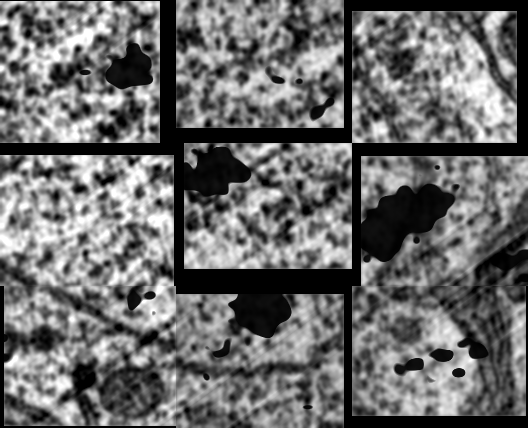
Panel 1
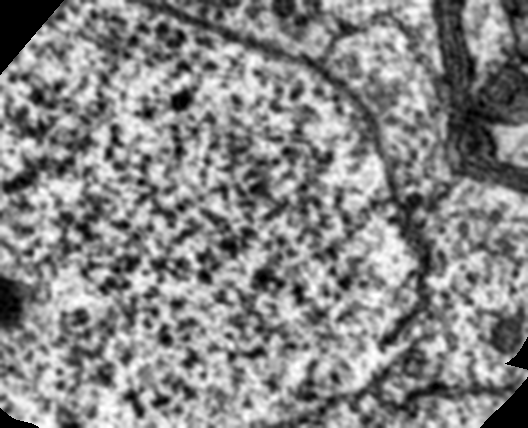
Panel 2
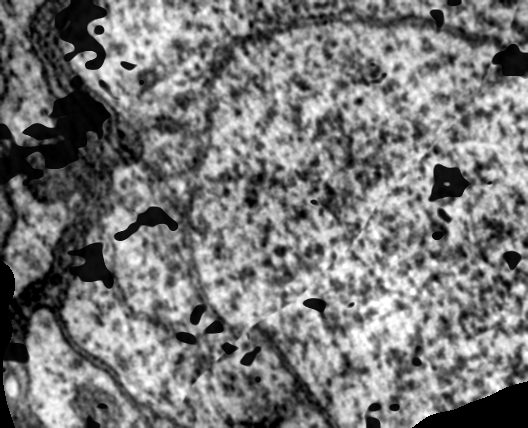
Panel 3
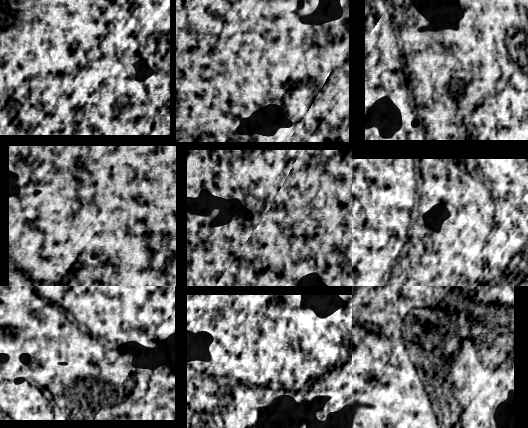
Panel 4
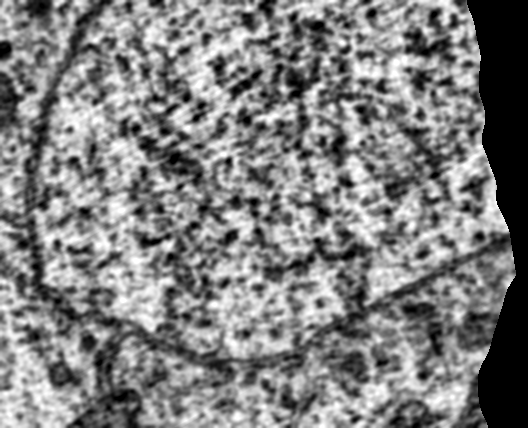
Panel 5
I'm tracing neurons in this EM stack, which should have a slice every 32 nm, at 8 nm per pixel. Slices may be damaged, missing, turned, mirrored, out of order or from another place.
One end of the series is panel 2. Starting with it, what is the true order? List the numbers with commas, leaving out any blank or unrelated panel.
2, 4, 3, 5, 1

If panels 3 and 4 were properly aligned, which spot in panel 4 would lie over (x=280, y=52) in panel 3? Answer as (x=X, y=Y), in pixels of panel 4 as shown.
(x=264, y=364)

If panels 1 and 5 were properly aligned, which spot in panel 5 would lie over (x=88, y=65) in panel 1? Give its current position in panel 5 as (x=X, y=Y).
(x=319, y=55)

